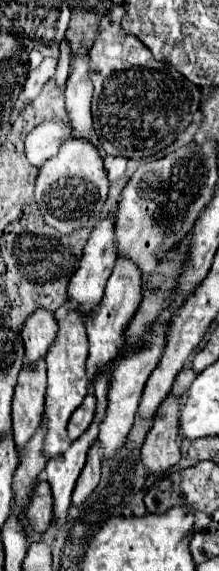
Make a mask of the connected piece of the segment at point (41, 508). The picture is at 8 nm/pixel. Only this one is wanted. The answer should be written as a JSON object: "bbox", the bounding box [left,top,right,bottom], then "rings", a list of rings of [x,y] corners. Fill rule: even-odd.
{"bbox":[26,479,50,533],"rings":[[[42,479],[30,497],[30,505],[26,507],[26,521],[36,533],[44,533],[50,525],[50,503],[50,485]]]}

